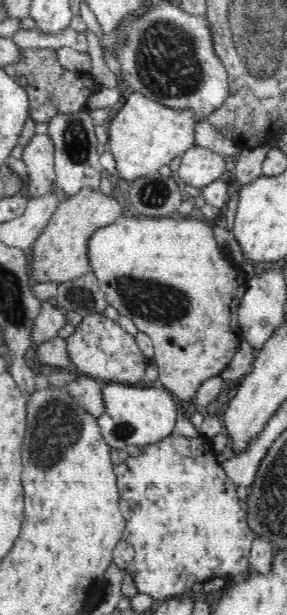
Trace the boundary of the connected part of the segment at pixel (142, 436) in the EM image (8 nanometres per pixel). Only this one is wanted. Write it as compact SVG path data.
M108 383L101 388L103 413L96 417L103 441L111 448L145 446L157 443L174 432L176 416L182 413L181 403L167 389L161 387L129 387Z

